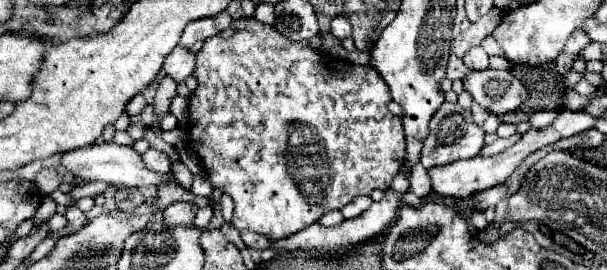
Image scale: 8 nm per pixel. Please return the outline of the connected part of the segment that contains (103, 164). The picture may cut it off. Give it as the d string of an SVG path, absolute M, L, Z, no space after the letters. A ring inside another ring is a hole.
M91 144L73 152L67 152L63 156L63 166L75 176L83 178L87 182L107 182L107 184L119 184L119 186L159 186L165 182L175 182L173 172L167 174L153 174L153 170L147 170L143 158L139 152L135 152L131 146L117 146L117 144Z

